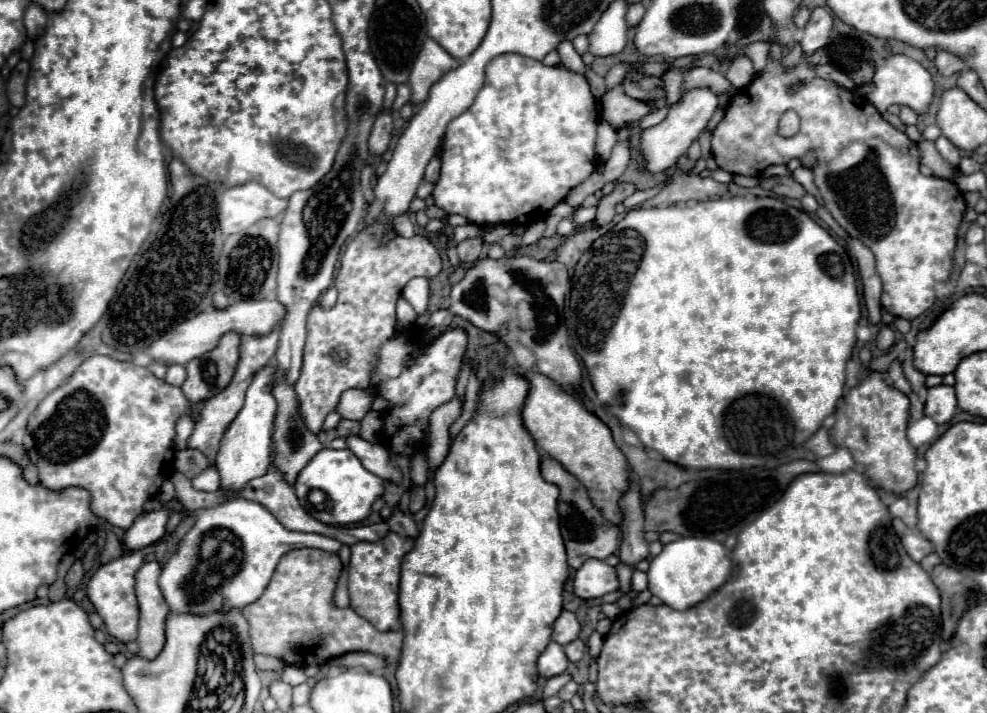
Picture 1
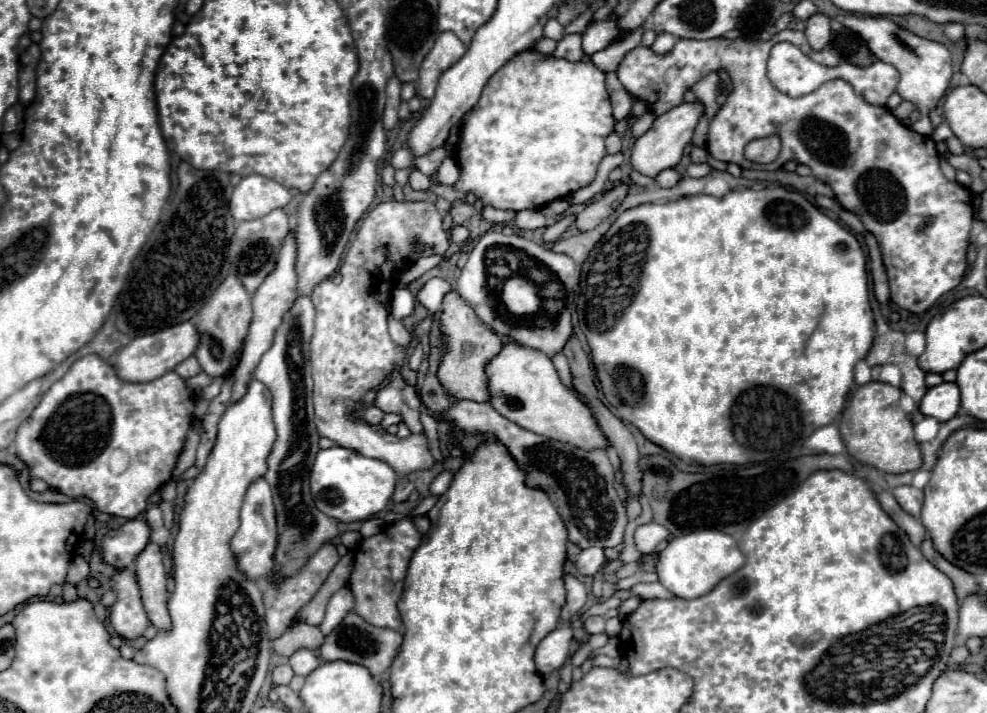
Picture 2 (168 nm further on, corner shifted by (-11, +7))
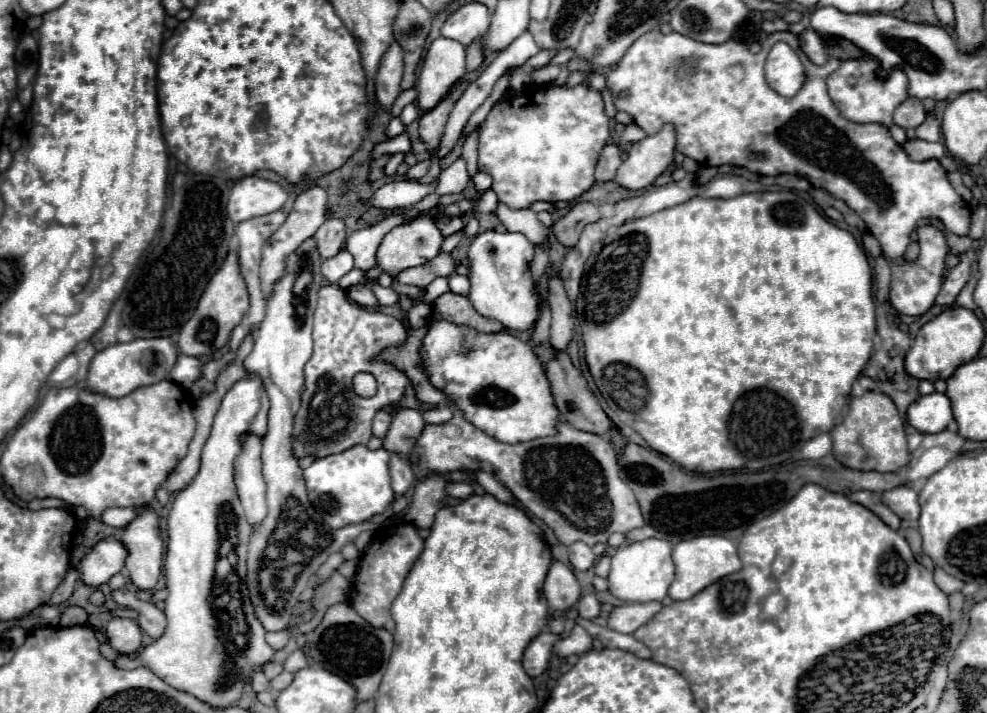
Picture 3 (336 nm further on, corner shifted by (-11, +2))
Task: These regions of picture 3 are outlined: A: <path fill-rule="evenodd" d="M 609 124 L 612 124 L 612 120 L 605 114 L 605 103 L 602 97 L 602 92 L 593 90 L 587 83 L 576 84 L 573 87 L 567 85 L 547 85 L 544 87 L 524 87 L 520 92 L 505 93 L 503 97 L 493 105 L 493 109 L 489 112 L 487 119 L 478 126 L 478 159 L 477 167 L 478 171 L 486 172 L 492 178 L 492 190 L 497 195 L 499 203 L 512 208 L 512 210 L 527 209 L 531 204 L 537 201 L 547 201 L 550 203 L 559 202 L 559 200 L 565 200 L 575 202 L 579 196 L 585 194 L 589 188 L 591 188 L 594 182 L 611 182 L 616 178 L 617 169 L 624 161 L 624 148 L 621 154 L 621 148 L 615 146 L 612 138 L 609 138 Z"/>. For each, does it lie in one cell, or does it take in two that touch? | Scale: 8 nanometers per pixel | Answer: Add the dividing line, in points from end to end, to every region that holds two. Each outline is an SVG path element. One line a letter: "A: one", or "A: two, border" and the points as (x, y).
A: two, border (611, 141), (598, 155), (593, 172), (594, 181)

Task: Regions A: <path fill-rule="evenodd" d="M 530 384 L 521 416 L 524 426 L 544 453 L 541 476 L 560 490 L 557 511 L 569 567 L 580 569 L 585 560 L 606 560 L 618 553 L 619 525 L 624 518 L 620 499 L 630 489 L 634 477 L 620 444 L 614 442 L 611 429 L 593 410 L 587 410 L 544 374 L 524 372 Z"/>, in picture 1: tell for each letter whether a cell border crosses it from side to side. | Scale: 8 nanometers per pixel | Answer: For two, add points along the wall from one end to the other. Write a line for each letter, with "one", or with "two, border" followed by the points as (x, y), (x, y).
A: two, border (544, 454), (548, 454), (569, 471), (586, 489), (591, 502), (601, 515), (618, 526)

